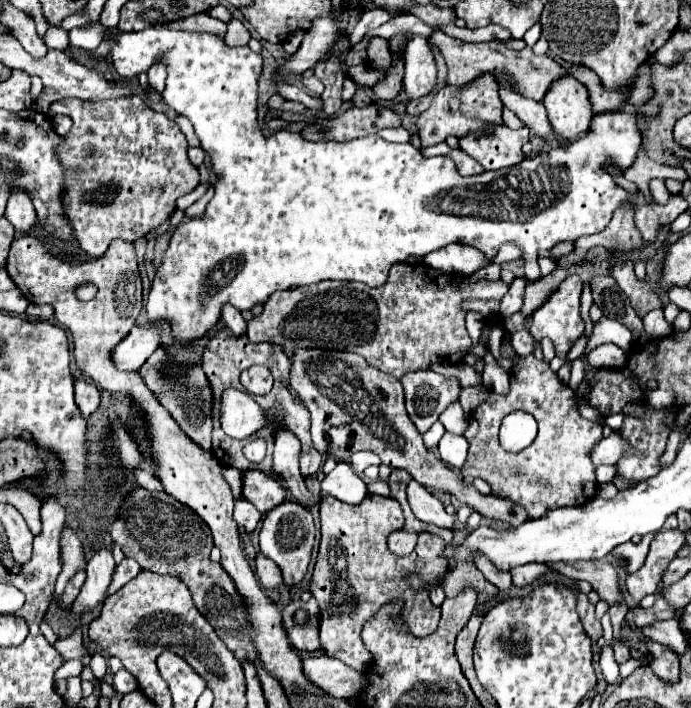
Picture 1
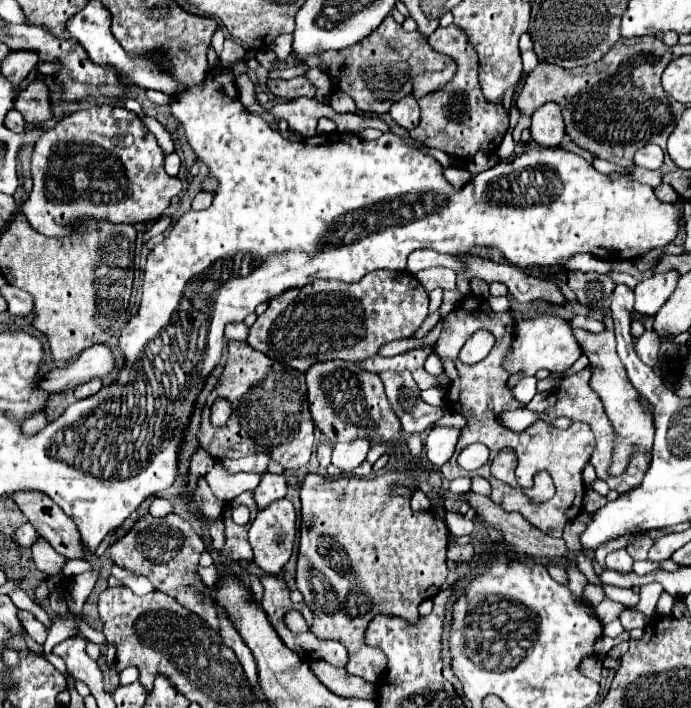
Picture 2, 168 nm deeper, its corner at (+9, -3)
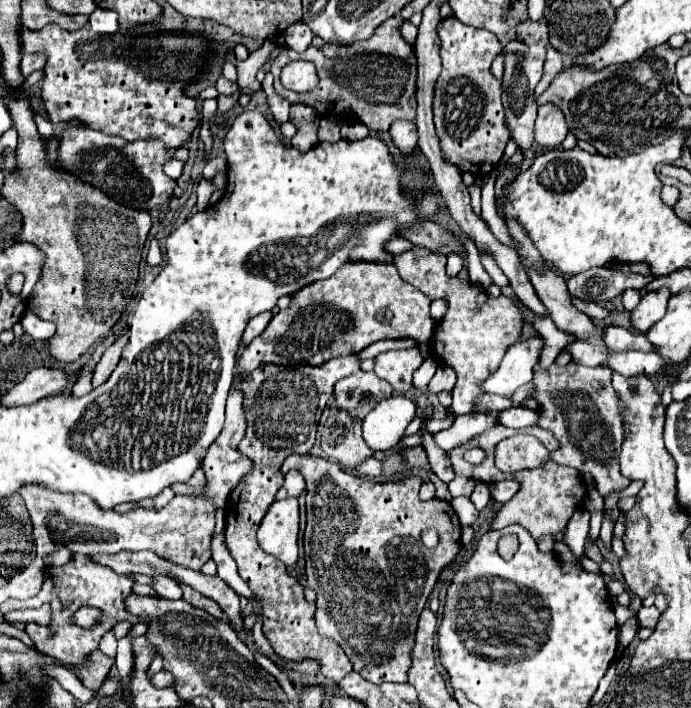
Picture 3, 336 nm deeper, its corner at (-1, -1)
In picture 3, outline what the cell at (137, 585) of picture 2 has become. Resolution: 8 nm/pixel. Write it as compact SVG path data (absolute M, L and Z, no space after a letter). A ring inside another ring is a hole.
M151 577L151 589L157 591L157 595L167 597L167 599L181 599L181 589L177 583L169 577Z

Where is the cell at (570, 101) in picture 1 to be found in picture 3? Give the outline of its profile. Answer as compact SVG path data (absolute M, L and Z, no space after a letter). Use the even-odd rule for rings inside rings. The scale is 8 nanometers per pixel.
M553 103L541 105L539 117L535 121L535 141L543 147L553 149L565 141L567 133L569 133L569 127L563 111Z

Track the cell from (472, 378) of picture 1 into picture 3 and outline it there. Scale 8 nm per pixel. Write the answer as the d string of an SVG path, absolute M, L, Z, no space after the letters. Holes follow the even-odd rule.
M347 355L335 357L319 367L283 367L263 363L259 369L245 375L241 381L241 391L243 409L247 415L247 433L241 441L241 453L255 461L255 469L239 483L237 489L231 491L225 511L225 545L231 557L237 561L241 579L263 603L263 633L271 641L275 653L289 661L317 659L323 665L323 675L333 681L339 681L351 673L353 663L345 651L335 645L335 641L317 633L313 619L315 603L305 601L299 581L287 575L285 565L279 559L261 551L255 535L269 505L275 501L277 489L281 487L281 463L289 455L307 455L311 451L315 445L317 423L327 401L331 399L335 381L359 369L361 359L357 355Z

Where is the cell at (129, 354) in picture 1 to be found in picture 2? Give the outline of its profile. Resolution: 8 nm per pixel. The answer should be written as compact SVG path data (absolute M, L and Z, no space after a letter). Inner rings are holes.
M93 345L85 349L75 361L69 361L61 369L51 369L39 381L41 391L45 393L65 393L75 389L81 383L87 383L93 377L105 377L113 371L115 359L113 351L107 345Z

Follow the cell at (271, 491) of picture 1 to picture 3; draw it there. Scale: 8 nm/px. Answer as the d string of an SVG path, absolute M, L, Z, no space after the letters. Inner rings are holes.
M289 471L285 475L285 483L283 487L277 491L277 499L285 499L285 497L299 497L301 491L305 489L305 479L299 471Z

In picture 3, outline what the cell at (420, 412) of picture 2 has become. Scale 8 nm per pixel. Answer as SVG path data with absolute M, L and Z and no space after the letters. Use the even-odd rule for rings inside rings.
M417 347L405 351L385 351L377 355L375 373L389 381L397 393L407 393L413 389L413 373L423 363Z

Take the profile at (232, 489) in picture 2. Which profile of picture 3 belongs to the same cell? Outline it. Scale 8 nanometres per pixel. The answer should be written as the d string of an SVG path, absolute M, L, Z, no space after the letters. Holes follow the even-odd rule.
M291 455L283 461L281 473L297 469L307 481L307 529L305 529L305 571L307 587L317 593L317 629L323 637L337 641L353 663L353 669L373 683L407 681L407 669L411 665L411 637L415 637L415 625L419 613L425 609L441 571L451 565L461 545L461 525L453 507L447 501L433 499L421 501L419 487L423 485L419 475L409 475L399 481L373 481L353 475L341 465L321 457L297 457ZM437 529L439 545L427 549L421 541L421 531Z

